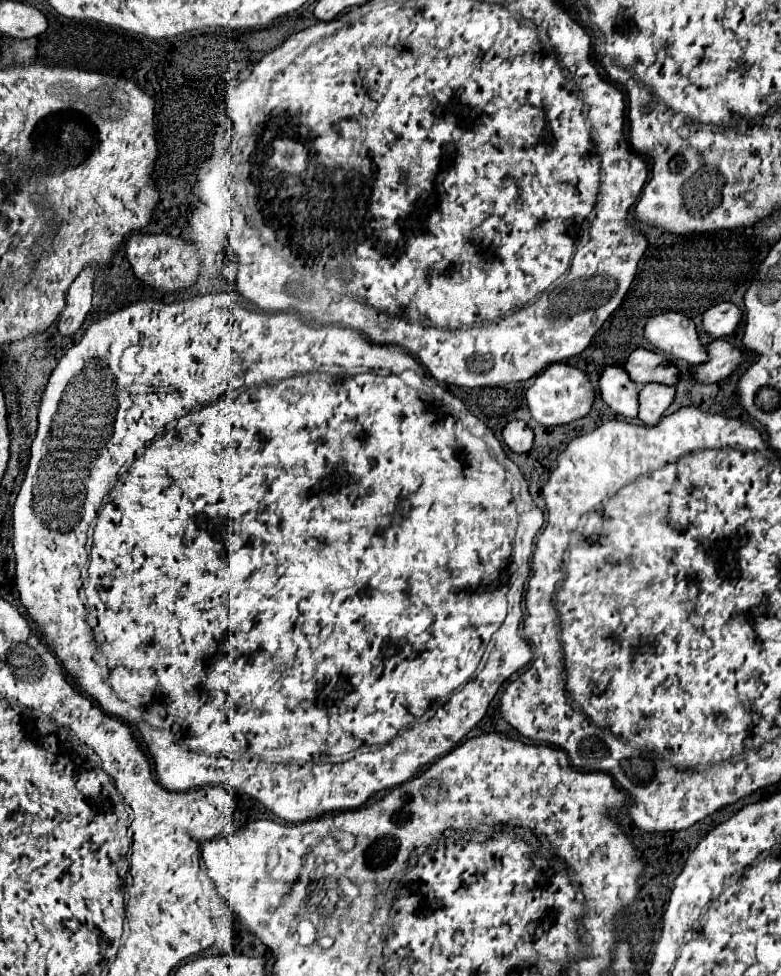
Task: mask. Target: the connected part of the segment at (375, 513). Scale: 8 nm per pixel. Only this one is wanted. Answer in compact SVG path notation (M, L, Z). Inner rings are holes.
M230 292L206 293L206 295L196 295L196 297L182 299L182 301L174 301L174 303L150 301L150 299L146 299L146 301L136 301L136 303L128 305L128 307L122 307L122 309L118 309L118 311L114 311L114 313L108 313L106 317L94 321L94 323L86 329L86 333L82 335L82 339L80 339L78 343L74 343L74 345L64 353L64 357L58 361L58 365L56 365L56 369L52 371L50 381L48 381L48 385L46 385L44 397L42 397L42 405L40 405L40 413L38 413L38 431L36 431L36 437L34 437L34 441L32 441L30 451L32 451L32 457L30 457L30 463L28 463L28 471L26 471L26 477L24 477L24 481L22 481L20 493L18 493L16 503L14 503L14 555L16 555L16 587L18 587L18 591L20 591L20 599L22 599L24 607L28 609L28 613L32 615L32 619L36 621L36 630L39 633L44 633L44 635L46 635L48 643L52 645L52 649L56 651L56 655L62 659L62 663L64 663L64 667L68 669L68 673L78 681L78 687L80 687L84 693L88 693L90 697L94 697L106 713L116 715L116 717L124 719L130 727L134 727L136 735L138 735L140 741L147 746L149 754L152 755L152 759L154 759L158 783L160 783L164 789L168 789L168 791L188 791L188 789L196 789L196 787L202 787L202 785L226 785L226 787L230 787L230 789L234 789L234 791L238 791L238 793L244 793L244 795L250 795L250 797L262 801L270 811L274 811L280 819L284 819L284 821L288 821L288 823L302 823L302 821L306 821L306 819L318 819L318 817L324 817L324 815L330 815L330 813L340 813L340 811L356 809L356 807L364 805L366 799L372 797L374 793L378 793L378 791L382 791L382 789L390 789L392 785L396 787L396 785L400 785L400 783L412 779L412 777L414 777L416 773L420 773L426 765L430 765L432 761L436 761L436 759L440 759L442 755L450 753L450 751L460 743L460 739L464 739L464 735L466 735L466 733L468 733L468 731L470 731L470 729L472 729L472 727L486 715L486 709L488 709L490 701L494 699L494 695L498 693L500 685L502 685L514 671L518 671L520 667L524 667L524 665L532 659L532 655L534 655L532 643L528 643L528 639L522 635L522 629L524 629L524 607L522 607L522 597L524 597L524 585L526 581L528 581L528 577L530 577L530 557L532 557L532 549L534 549L534 537L536 537L536 533L539 533L542 528L542 523L544 523L544 513L534 505L534 501L532 501L532 497L530 497L530 493L528 493L528 485L524 483L526 480L520 469L506 455L501 442L496 438L492 430L488 428L482 420L479 420L473 415L463 401L455 397L449 390L439 387L435 379L427 377L423 367L415 360L415 358L408 355L408 353L404 353L404 351L402 351L400 347L396 347L396 345L372 345L372 343L370 343L368 339L364 339L360 333L356 333L356 331L352 331L352 329L346 329L346 327L334 327L334 325L330 325L330 327L314 327L314 325L308 325L306 321L302 321L302 319L300 319L298 315L294 315L294 313L266 315L266 313L248 311L248 309L244 309L244 307L238 305L236 296L232 295ZM114 393L120 393L120 395L118 395L118 397L120 397L120 399L118 399L120 403L118 403L116 415L114 415ZM124 393L130 393L130 395L126 395L126 397L130 397L130 403L126 403L126 407L124 407ZM513 482L519 483L520 499L526 501L526 503L530 505L530 511L524 511L524 513L520 515L520 521L518 521L518 513L520 513L520 511L518 511L518 505L516 505L516 501L512 501ZM400 507L402 507L402 519L400 519L400 521L394 521L392 513L398 511ZM90 525L94 527L93 541L91 548L87 550L86 539L88 539L88 535L86 535L86 533L88 533L88 527L90 527ZM388 527L394 527L394 533L396 533L394 537L388 537L388 535L386 535ZM510 559L514 559L514 563L518 565L518 571L520 571L520 579L518 579L518 583L512 583L512 589L508 587L508 581L510 581L510 571L508 571ZM508 591L512 593L512 607L510 607L510 611L508 611ZM494 631L496 631L494 647L492 647L492 651L490 651L490 657L488 657L488 661L486 661L486 667L480 671L480 675L478 675L476 679L472 679L472 681L468 681L468 683L464 685L464 681L470 679L470 677L474 675L474 671L476 671L476 667L478 667L478 663L480 663L480 659L482 659L482 655L484 655L484 651L486 651L486 645L488 645L490 637L494 635ZM124 701L130 703L130 705L136 707L136 709L132 709L130 705L124 705ZM433 703L437 704L437 709L442 705L442 707L436 711L436 717L430 717L430 719L426 721L426 725L414 725L416 721L420 721L420 719L426 715L427 711L432 711ZM330 756L341 757L341 762L329 762L327 758ZM310 763L314 763L314 765L308 765L308 767L306 767L305 764Z

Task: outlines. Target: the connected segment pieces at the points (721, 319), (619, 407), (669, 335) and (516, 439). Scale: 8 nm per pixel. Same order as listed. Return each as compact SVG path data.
M720 303L704 313L702 329L710 337L718 339L734 333L740 321L742 321L742 311L734 303Z
M620 365L606 367L598 377L598 389L602 401L624 417L636 417L638 411L638 389L628 379L628 373Z
M668 311L650 317L644 325L644 339L648 339L658 353L684 359L688 365L700 365L706 361L706 351L698 341L696 327L684 313Z
M516 419L516 421L510 421L508 425L504 425L502 437L504 437L504 443L510 447L510 451L514 451L514 453L526 453L532 449L534 433L524 421Z

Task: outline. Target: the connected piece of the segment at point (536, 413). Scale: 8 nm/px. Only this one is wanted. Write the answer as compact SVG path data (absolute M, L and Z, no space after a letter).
M554 363L548 369L544 369L536 377L534 385L526 391L526 405L532 417L540 425L546 425L546 427L564 425L564 423L584 417L590 411L592 401L594 401L594 387L590 385L588 377L580 369L564 365L564 363Z

